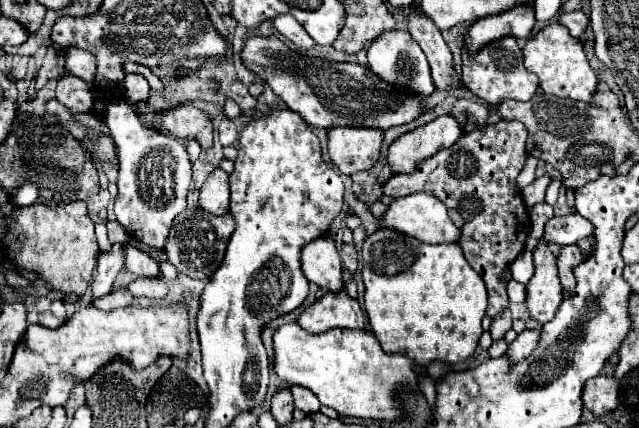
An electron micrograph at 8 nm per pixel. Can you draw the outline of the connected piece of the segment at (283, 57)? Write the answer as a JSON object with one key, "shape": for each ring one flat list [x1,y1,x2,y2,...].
{"shape":[[253,35,243,49,243,59,249,69,259,73,273,93,279,95,289,109,303,115,303,119,319,129,333,127,377,127,389,129,393,125,403,125,419,115,421,101,397,91,393,97,393,87,375,77,367,67,359,63,335,63,325,59,301,59,293,57,293,51,279,37,259,37]]}

